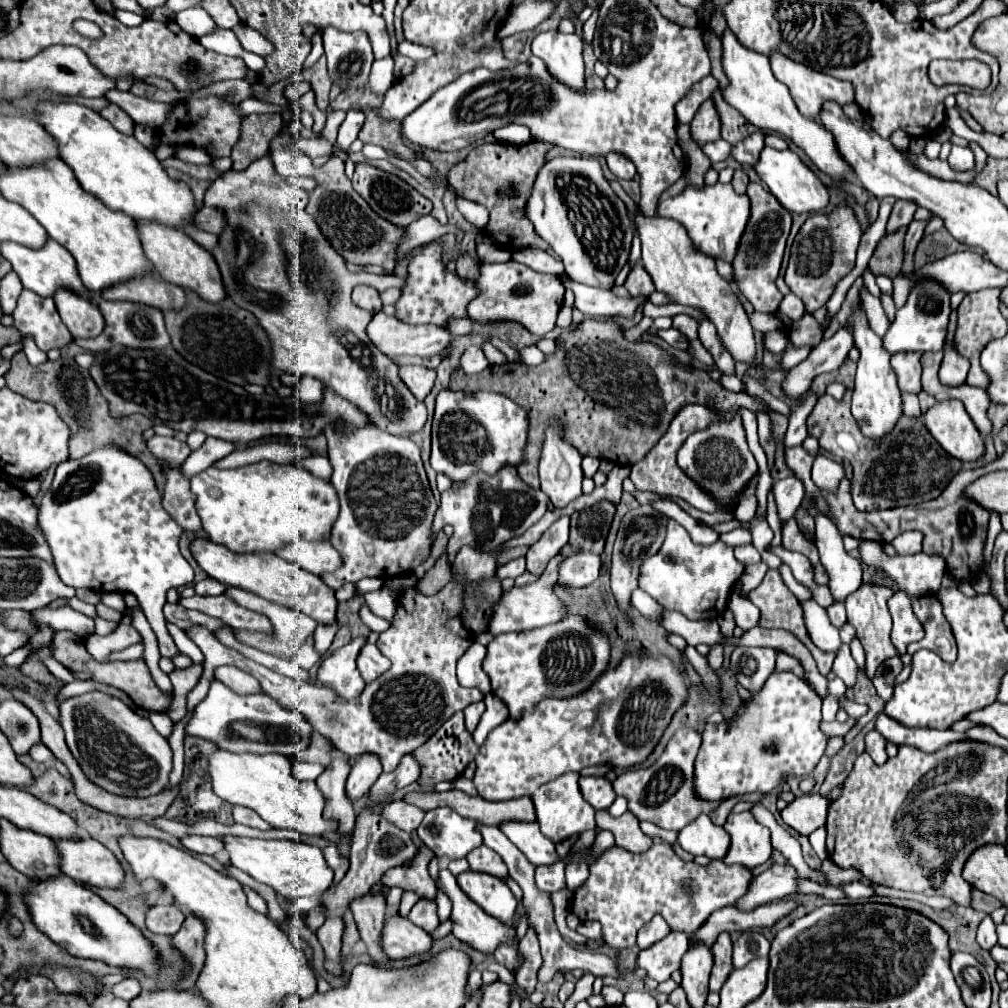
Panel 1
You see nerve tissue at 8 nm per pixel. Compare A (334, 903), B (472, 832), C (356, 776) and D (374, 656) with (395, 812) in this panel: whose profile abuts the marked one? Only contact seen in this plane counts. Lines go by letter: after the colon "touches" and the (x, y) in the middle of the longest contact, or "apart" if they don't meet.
A: touches (390, 821)
B: touches (421, 822)
C: apart
D: apart

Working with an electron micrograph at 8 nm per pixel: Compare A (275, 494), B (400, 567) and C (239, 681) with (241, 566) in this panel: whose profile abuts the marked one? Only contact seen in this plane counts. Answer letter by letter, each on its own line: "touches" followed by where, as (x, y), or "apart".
A: touches (238, 551)
B: touches (326, 585)
C: apart

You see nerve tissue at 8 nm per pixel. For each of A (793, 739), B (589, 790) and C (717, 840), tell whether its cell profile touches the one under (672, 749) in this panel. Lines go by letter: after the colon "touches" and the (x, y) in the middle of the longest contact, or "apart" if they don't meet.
A: touches (693, 777)
B: touches (613, 789)
C: touches (692, 821)

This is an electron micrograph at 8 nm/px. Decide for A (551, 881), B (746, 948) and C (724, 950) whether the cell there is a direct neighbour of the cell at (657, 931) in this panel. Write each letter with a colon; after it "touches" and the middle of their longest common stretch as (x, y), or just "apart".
A: apart
B: apart
C: apart

